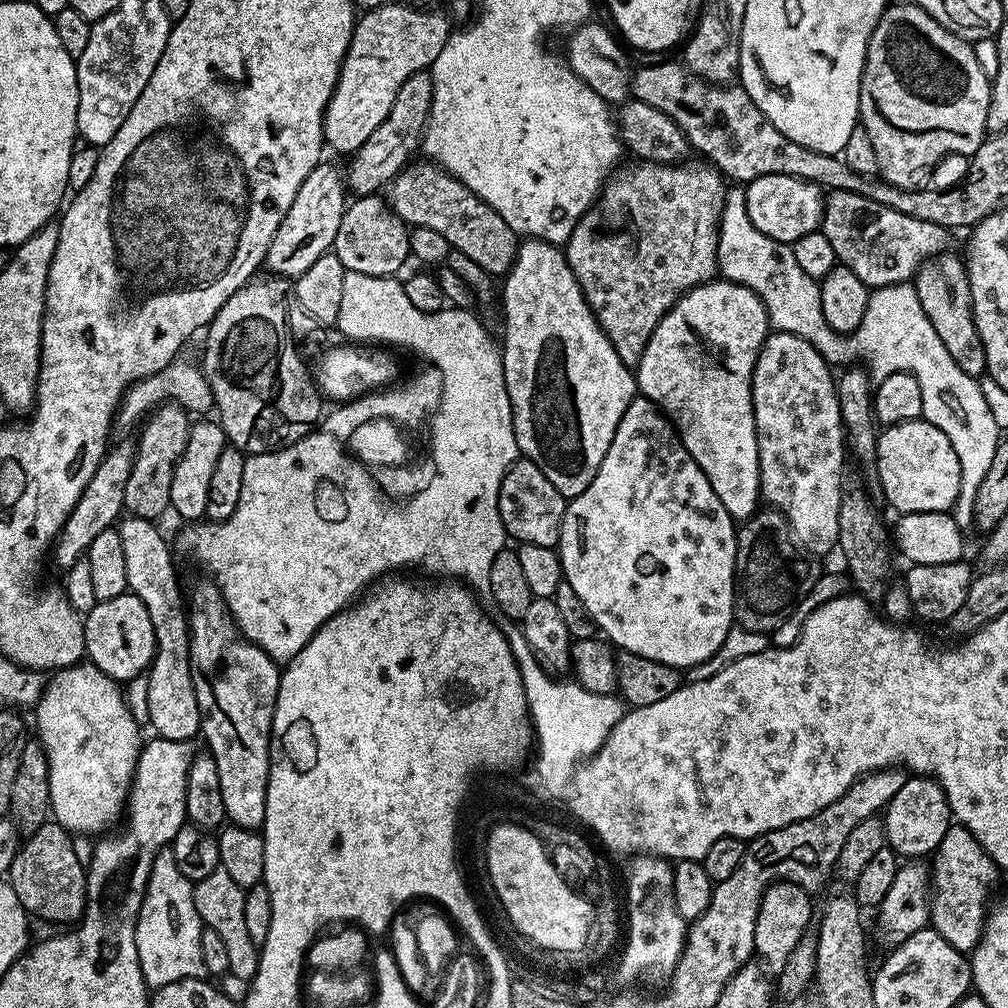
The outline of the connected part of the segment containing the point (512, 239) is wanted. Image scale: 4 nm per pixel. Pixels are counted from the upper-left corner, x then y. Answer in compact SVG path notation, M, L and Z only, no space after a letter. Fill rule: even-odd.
M409 163L392 179L390 207L396 217L412 228L430 226L446 238L449 249L466 254L466 258L478 262L493 278L507 276L516 260L518 233L504 221L482 198L478 198L456 176L445 172L439 164Z

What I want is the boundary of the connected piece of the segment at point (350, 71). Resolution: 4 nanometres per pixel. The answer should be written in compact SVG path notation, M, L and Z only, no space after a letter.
M385 2L380 8L365 11L357 19L336 89L324 108L324 139L327 147L336 152L348 152L347 154L354 154L359 150L366 138L370 138L370 134L374 134L374 130L382 126L386 114L390 114L390 106L394 106L394 98L398 98L402 82L406 82L410 74L431 69L438 54L442 54L442 46L446 46L449 35L448 20L440 12L427 12L424 8L411 8L408 4L392 2Z

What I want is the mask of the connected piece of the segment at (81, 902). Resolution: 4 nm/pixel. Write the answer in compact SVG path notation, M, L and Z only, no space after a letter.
M49 822L42 825L38 831L27 837L26 843L16 853L12 868L7 879L14 886L14 894L18 894L18 902L28 911L29 917L40 920L49 920L52 924L64 924L60 926L72 926L83 917L84 910L88 906L88 893L90 885L84 877L84 864L80 861L78 853L72 849L73 837L58 823Z

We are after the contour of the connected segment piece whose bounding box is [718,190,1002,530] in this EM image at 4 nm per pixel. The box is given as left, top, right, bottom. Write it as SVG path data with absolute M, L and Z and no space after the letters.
M740 190L729 191L724 202L718 238L718 262L718 272L723 279L746 286L758 294L768 315L768 323L775 331L806 338L806 342L815 346L829 365L848 366L865 360L860 362L865 365L876 364L874 376L877 381L885 380L895 372L909 372L914 374L914 378L918 378L918 386L922 386L923 419L938 426L938 430L942 430L942 434L950 438L954 454L958 454L962 482L954 517L960 529L971 529L978 486L990 470L990 462L994 462L1002 433L996 425L996 416L980 389L981 381L966 374L966 370L962 370L958 362L950 358L946 346L942 346L942 338L934 334L934 326L930 326L930 318L926 318L922 302L918 302L915 283L891 284L875 289L870 295L861 324L847 335L835 332L823 317L818 281L810 278L810 274L806 274L802 266L798 266L798 258L794 258L789 245L774 238L766 238L762 230L752 225L746 214L746 198Z

